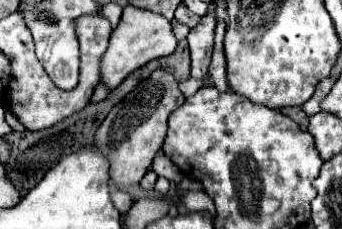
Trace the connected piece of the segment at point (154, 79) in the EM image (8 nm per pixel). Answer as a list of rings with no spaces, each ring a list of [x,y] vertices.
[[[157,69],[145,81],[141,81],[123,101],[119,101],[95,133],[95,145],[107,153],[111,161],[109,175],[119,189],[127,189],[133,183],[139,183],[141,177],[151,167],[153,157],[161,151],[161,145],[167,135],[167,119],[179,109],[185,101],[185,95],[179,89],[179,83],[169,71]]]

